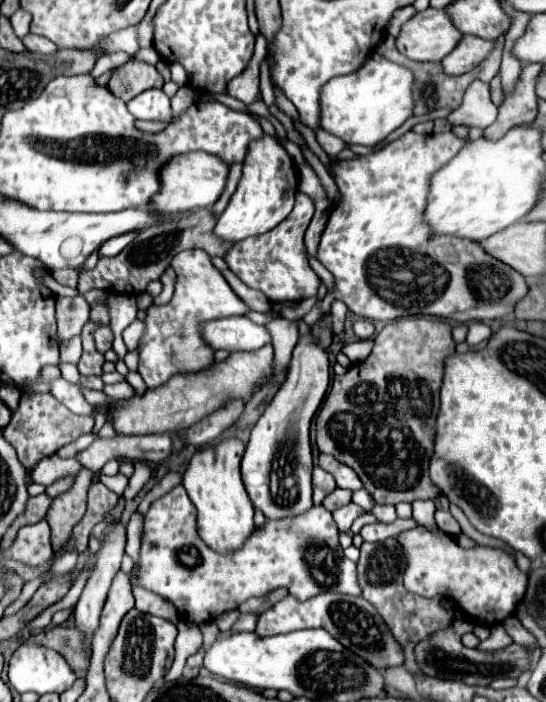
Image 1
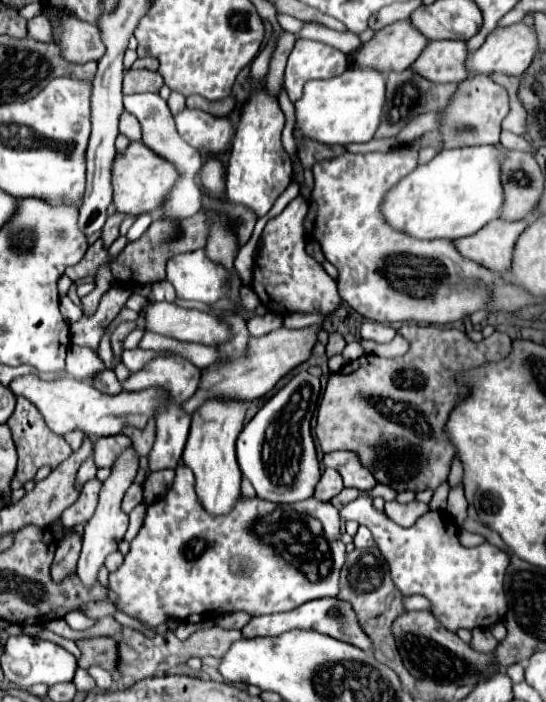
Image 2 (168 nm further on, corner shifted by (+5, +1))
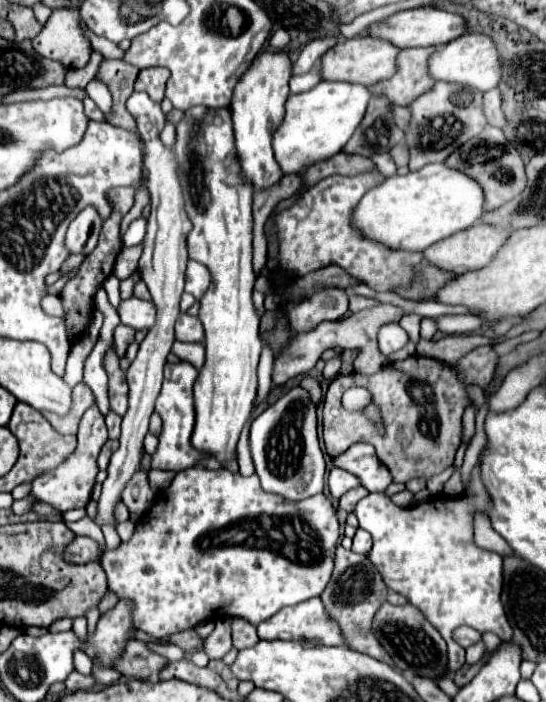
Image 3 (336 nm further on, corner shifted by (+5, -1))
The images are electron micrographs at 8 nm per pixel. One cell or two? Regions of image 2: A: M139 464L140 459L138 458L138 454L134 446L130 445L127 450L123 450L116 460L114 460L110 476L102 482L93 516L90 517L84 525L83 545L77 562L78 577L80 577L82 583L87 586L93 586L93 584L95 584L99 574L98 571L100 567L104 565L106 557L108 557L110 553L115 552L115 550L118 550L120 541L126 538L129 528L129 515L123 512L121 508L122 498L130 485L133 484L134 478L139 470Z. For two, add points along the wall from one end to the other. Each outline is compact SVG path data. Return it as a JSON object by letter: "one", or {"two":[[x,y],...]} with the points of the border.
{"A":"one"}

